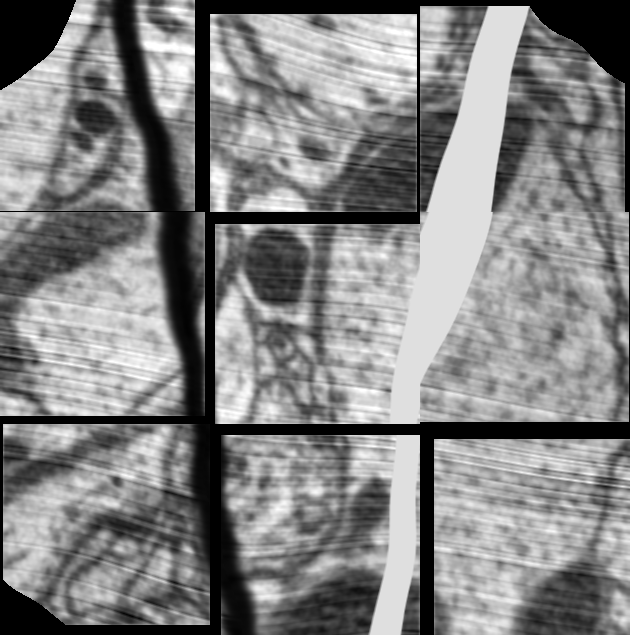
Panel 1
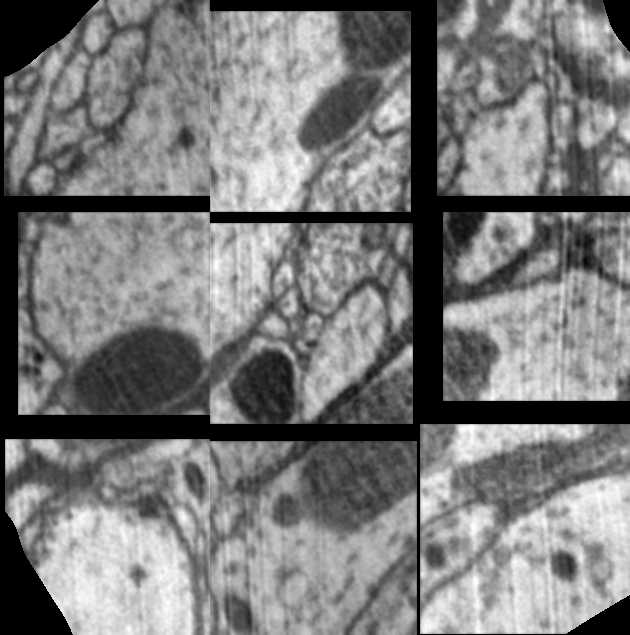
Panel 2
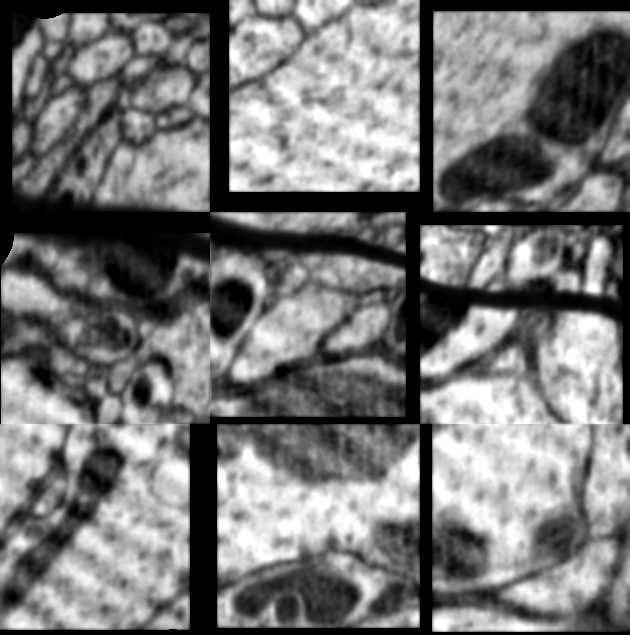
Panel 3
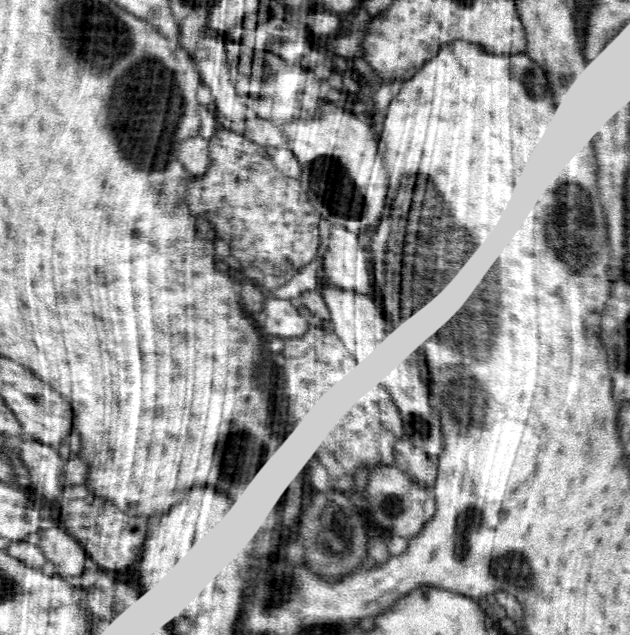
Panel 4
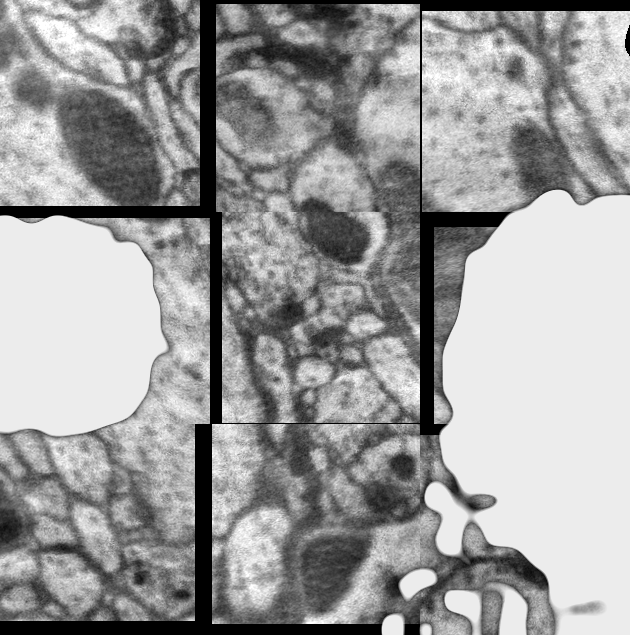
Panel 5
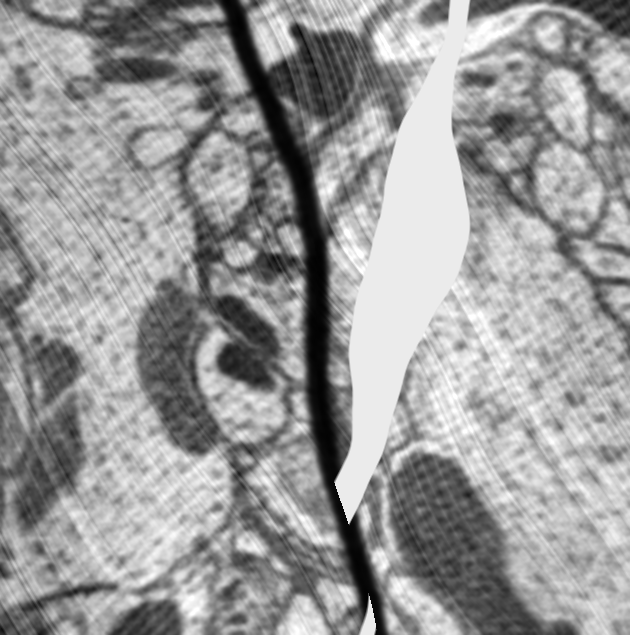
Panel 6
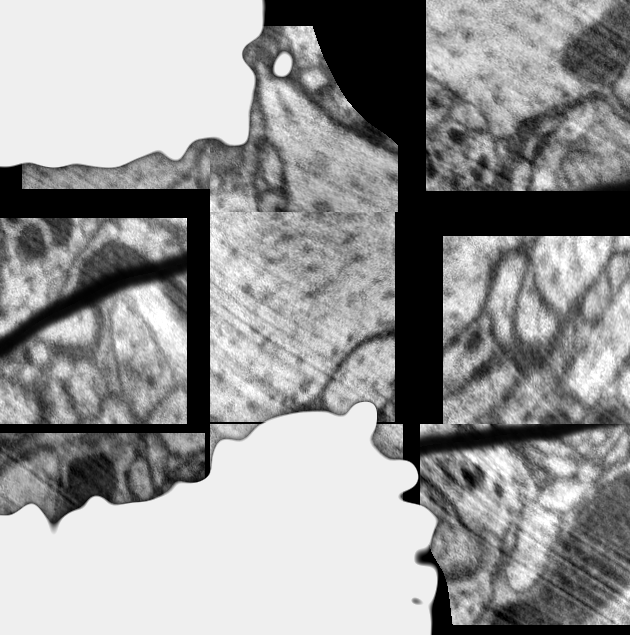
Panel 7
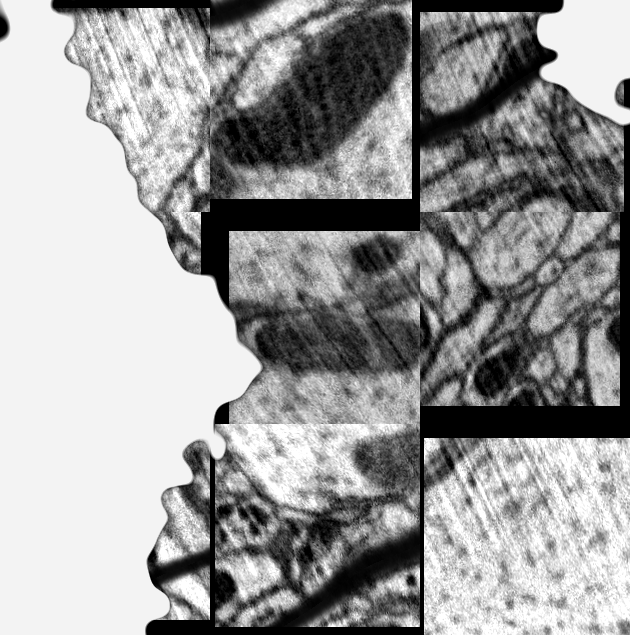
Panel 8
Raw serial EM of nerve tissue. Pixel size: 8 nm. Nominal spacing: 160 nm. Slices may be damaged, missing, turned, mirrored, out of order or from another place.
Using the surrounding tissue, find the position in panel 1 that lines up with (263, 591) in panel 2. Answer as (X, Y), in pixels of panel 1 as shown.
(168, 61)

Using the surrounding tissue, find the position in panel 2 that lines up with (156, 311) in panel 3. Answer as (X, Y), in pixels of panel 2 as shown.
(191, 387)

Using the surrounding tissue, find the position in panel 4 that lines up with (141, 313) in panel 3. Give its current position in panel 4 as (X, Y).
(320, 501)

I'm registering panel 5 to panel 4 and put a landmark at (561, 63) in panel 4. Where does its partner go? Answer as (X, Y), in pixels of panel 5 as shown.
(536, 45)

